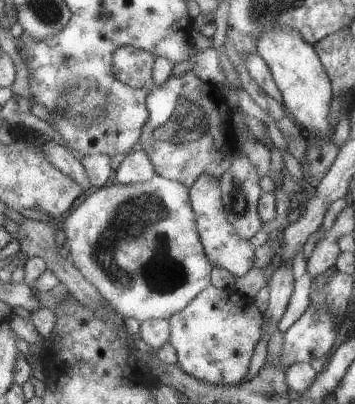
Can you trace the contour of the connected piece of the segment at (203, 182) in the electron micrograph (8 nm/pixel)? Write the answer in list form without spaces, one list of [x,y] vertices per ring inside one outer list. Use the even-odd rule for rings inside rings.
[[[202,173],[188,189],[191,209],[193,209],[199,241],[203,246],[205,257],[212,267],[224,269],[236,279],[243,277],[253,268],[252,245],[247,239],[241,239],[225,217],[219,180]]]

